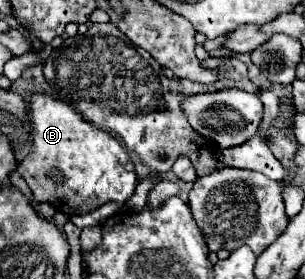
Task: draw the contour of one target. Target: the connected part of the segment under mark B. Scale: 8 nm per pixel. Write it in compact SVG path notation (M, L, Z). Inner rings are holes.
M32 95L30 101L30 125L32 125L32 153L18 165L18 173L26 179L28 187L32 189L34 203L52 203L56 211L72 217L78 213L88 213L104 203L116 201L126 203L138 185L138 177L134 173L134 163L128 155L128 151L122 147L118 139L114 139L110 133L90 125L84 121L72 107L68 107L62 101L56 101L48 95ZM58 171L64 175L64 183L56 183L50 173Z

